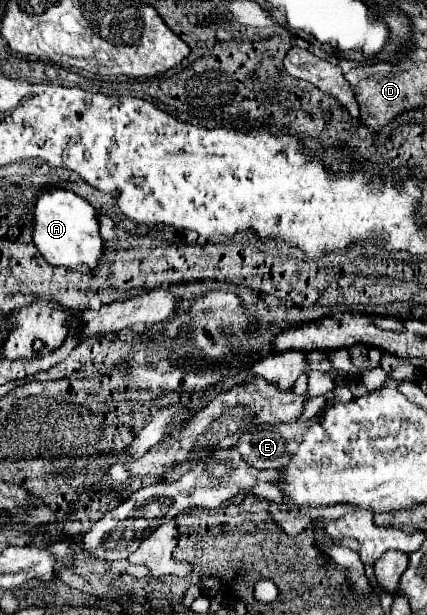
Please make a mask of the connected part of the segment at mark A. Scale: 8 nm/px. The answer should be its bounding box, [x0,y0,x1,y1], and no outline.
[33,189,103,273]

